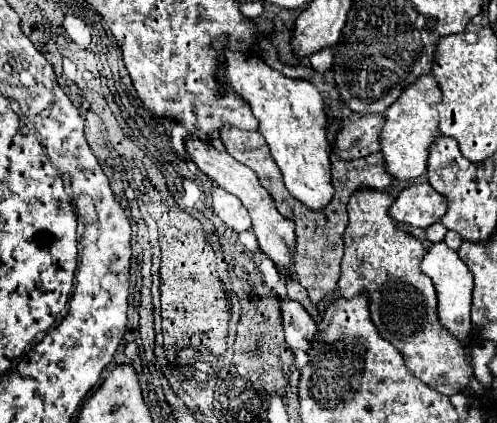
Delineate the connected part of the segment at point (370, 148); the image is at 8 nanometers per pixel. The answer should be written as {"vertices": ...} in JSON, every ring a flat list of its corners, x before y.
{"vertices":[[358,116,348,120,336,138,332,154,342,160,356,160,378,152,378,128,382,128,382,116]]}

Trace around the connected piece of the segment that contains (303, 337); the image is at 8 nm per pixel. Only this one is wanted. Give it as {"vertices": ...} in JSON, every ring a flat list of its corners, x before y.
{"vertices":[[280,298,280,314,282,314,282,328,286,334,286,344,292,350,304,350,308,352,310,340,314,336,316,322,312,320,312,316,304,310,302,304,294,302,294,300,282,300]]}

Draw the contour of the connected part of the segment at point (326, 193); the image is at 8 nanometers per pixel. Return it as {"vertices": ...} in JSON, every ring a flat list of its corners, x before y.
{"vertices":[[224,50,224,74,226,74,226,84,248,102,254,118,258,120,258,132,264,136,270,154,274,162,278,164,284,184,288,192,298,198,302,204,306,204,312,210,322,210,334,194,334,188,330,186,330,146,326,140,326,114,324,114,324,104,322,96,318,94,316,86,310,84,308,80,298,80,298,78,288,78,276,70,272,70,262,58,256,56,246,56,242,52,234,50]]}

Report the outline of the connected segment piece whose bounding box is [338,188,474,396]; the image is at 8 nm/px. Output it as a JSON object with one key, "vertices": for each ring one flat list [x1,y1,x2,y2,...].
{"vertices":[[362,188,362,192,354,192,354,198,350,198,348,204,348,228,344,232,344,244,346,244,346,252,344,252,344,260,342,260,342,276,338,282,338,294,342,296,354,296,360,292,370,294,370,314,372,314,372,322,376,324,378,332,392,342,404,356,408,370,420,378,424,384,432,386,434,390,452,396,456,392,460,392,462,388,468,386,468,382,474,378,472,376,472,368,466,364,464,358,464,348,462,344,458,344,458,340,454,340,446,328,442,328,442,324,438,324,438,316,436,316,436,292,434,286,430,282,428,276,424,276,418,268,420,260,422,260,422,252,424,246,422,242,418,242,416,238,412,238,406,232,400,232,396,228,396,222,390,220,388,216,388,208,394,202,394,198,386,192,374,192,374,190,366,190]]}

